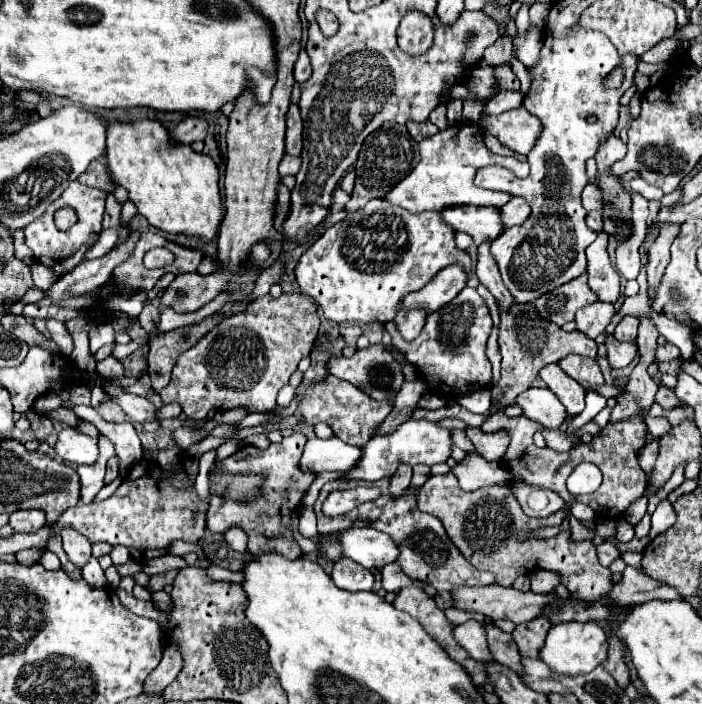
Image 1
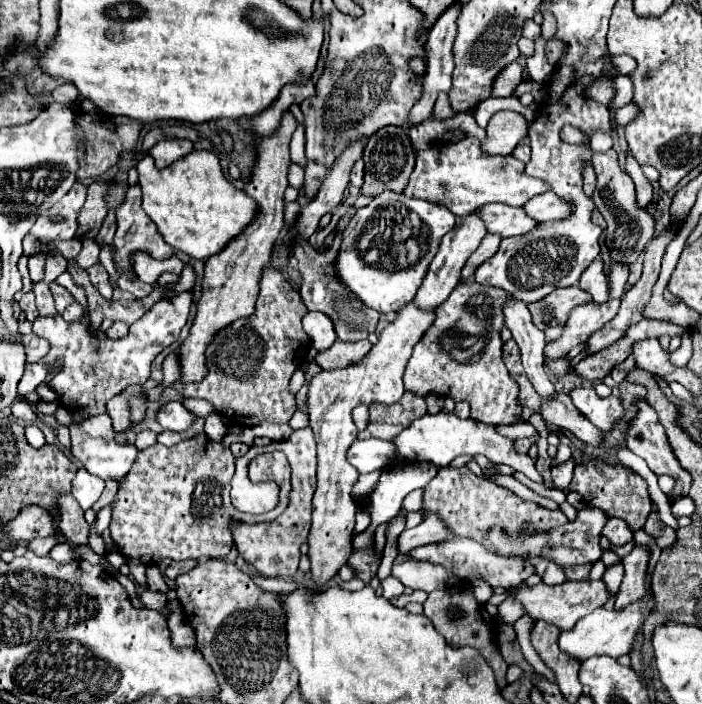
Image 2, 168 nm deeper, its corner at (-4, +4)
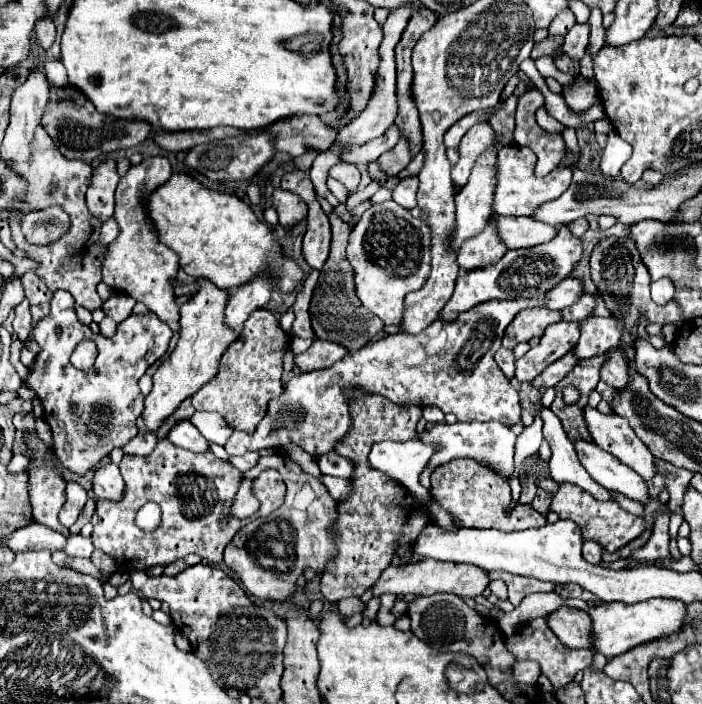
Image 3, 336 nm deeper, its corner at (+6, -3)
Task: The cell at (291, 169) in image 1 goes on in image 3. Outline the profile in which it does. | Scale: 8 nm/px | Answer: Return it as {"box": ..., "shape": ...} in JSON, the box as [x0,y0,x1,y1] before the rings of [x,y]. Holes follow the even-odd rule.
{"box":[272,188,308,228],"shape":[[[282,188],[274,190],[272,206],[276,208],[276,212],[280,216],[280,224],[282,226],[290,226],[290,228],[300,224],[306,218],[306,212],[308,212],[304,200],[300,200],[296,194],[286,192]]]}

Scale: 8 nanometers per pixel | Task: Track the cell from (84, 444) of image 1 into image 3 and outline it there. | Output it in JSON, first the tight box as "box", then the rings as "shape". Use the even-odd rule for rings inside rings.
{"box":[92,462,124,502],"shape":[[[106,462],[106,466],[98,466],[92,490],[96,498],[118,502],[124,494],[124,480],[118,466],[112,462]]]}

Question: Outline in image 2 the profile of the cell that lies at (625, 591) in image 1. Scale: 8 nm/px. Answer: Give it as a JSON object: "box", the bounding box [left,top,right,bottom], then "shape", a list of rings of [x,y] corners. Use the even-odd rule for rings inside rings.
{"box":[508,581,612,629],"shape":[[[566,581],[560,585],[546,585],[546,583],[534,587],[518,585],[512,591],[508,591],[508,597],[518,599],[524,605],[526,615],[530,615],[534,621],[542,619],[546,623],[554,623],[560,629],[570,629],[584,615],[592,613],[598,607],[604,607],[606,601],[612,597],[612,593],[608,591],[604,581]]]}

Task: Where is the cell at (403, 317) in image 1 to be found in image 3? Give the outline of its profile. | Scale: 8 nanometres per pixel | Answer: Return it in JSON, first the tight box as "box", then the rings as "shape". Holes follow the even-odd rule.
{"box":[452,136,502,252],"shape":[[[494,136],[494,146],[484,150],[472,172],[468,178],[468,184],[456,194],[456,234],[452,238],[452,248],[458,252],[462,242],[466,238],[470,238],[472,234],[480,234],[480,230],[486,226],[490,214],[492,214],[492,202],[494,202],[494,190],[496,190],[496,158],[498,158],[498,150],[502,148],[500,144],[500,136]]]}

